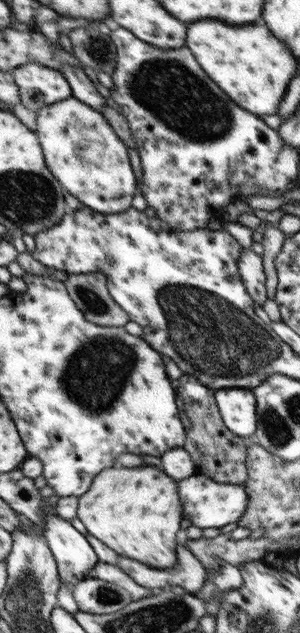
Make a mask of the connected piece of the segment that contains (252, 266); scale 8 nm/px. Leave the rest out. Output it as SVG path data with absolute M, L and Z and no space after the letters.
M243 249L237 262L239 276L251 298L263 304L268 298L265 290L265 273L262 258L250 249Z

